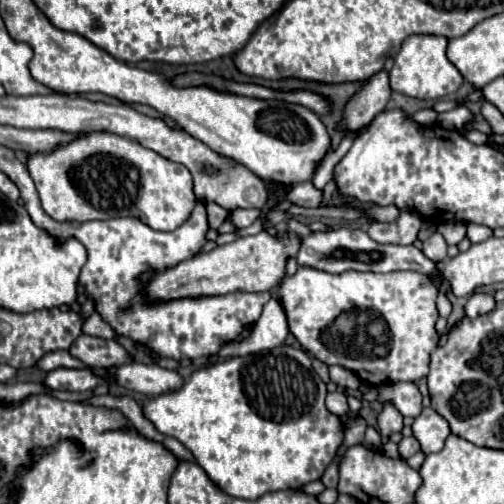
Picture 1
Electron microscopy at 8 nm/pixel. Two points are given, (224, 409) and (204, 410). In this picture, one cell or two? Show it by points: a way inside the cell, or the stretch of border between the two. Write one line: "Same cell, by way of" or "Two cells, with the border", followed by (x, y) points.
Same cell, by way of (214, 412)

